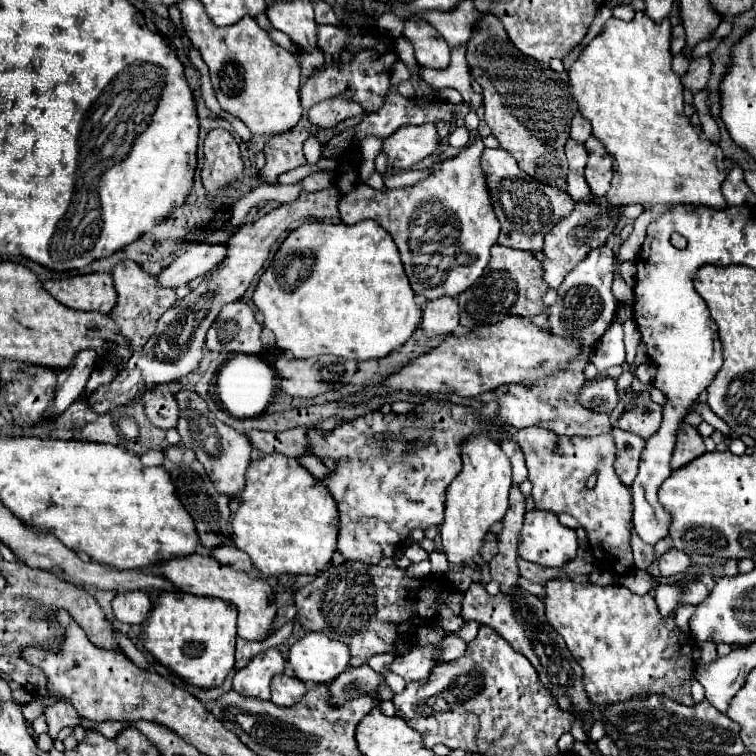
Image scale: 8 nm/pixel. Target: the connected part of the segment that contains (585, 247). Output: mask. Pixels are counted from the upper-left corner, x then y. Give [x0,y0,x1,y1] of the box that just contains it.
[545,200,617,288]

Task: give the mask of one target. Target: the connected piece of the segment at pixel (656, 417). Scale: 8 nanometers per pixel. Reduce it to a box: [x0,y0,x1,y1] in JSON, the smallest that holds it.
[609,392,661,440]

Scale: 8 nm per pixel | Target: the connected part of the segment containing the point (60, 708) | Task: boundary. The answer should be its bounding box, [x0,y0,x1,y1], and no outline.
[43,702,79,738]

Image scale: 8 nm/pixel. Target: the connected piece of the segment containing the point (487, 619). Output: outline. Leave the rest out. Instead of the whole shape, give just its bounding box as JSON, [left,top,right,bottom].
[461,582,591,742]

